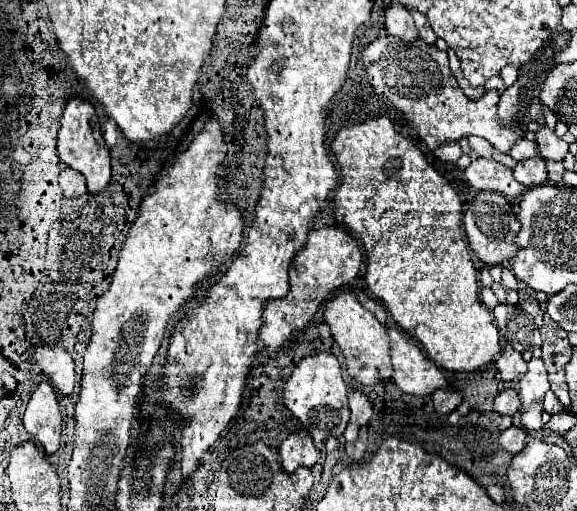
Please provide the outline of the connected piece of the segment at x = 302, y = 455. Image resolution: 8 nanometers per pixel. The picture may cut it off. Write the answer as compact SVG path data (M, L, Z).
M292 433L288 439L282 441L280 457L282 457L284 471L292 473L298 467L314 467L320 459L320 451L314 447L310 435Z

